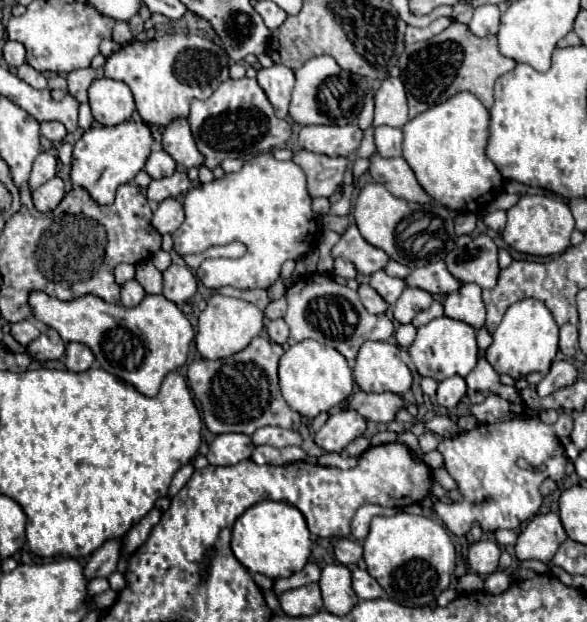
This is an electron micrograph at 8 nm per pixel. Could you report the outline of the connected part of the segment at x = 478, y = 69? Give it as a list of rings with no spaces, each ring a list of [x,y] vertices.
[[[453,21],[443,33],[435,35],[425,43],[407,45],[399,57],[401,79],[407,89],[409,101],[409,117],[417,117],[419,113],[447,101],[455,93],[469,91],[473,93],[487,109],[493,103],[493,85],[495,81],[511,71],[517,63],[499,53],[497,37],[475,37],[467,25]]]

